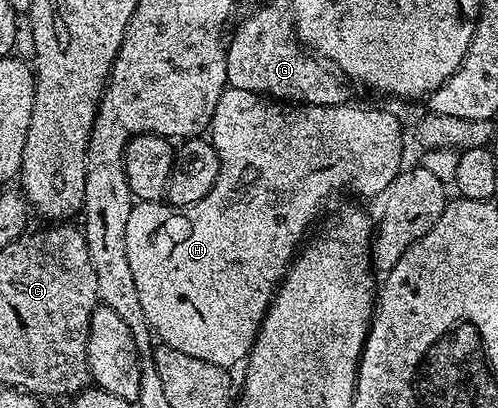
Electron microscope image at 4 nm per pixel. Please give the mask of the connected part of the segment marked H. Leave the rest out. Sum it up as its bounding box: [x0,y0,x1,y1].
[127,86,403,369]

